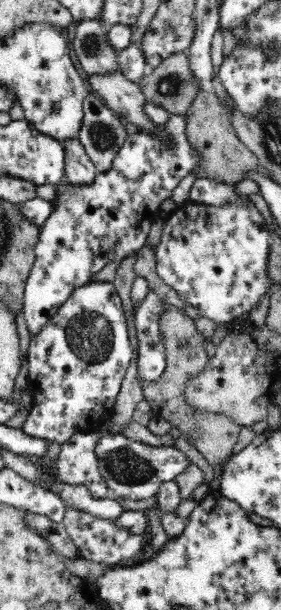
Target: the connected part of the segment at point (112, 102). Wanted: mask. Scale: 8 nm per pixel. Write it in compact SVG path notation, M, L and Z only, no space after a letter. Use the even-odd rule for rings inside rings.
M122 72L107 76L89 76L89 80L91 90L97 93L103 102L123 120L127 120L129 128L135 127L136 131L152 136L154 140L162 142L168 150L175 148L177 143L175 143L173 135L165 128L165 124L156 123L146 111L147 101L137 82L129 80Z

